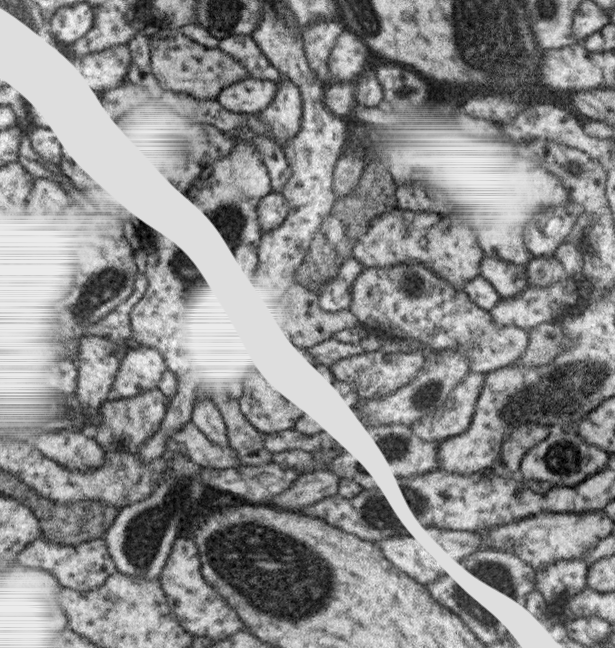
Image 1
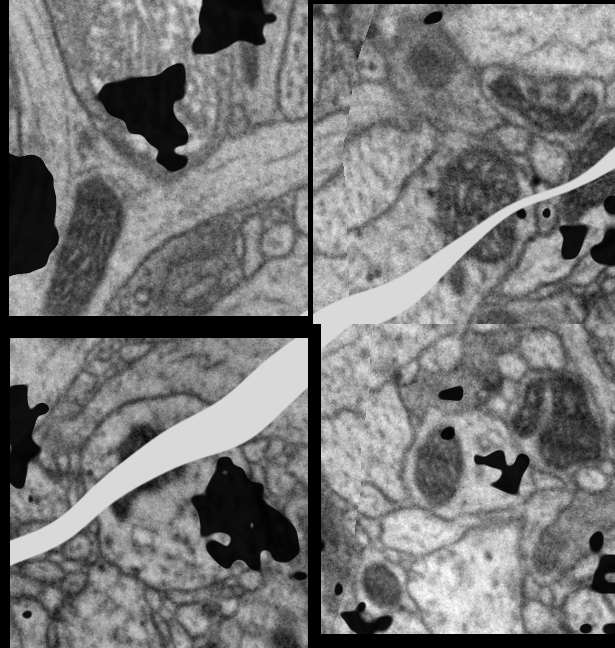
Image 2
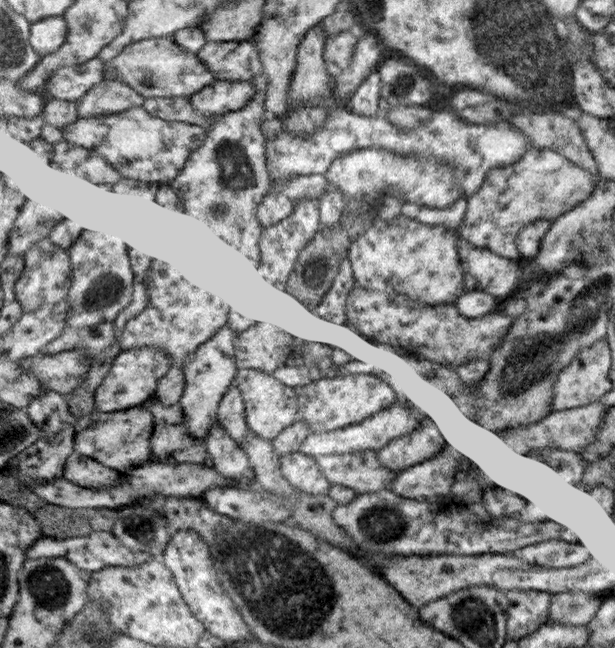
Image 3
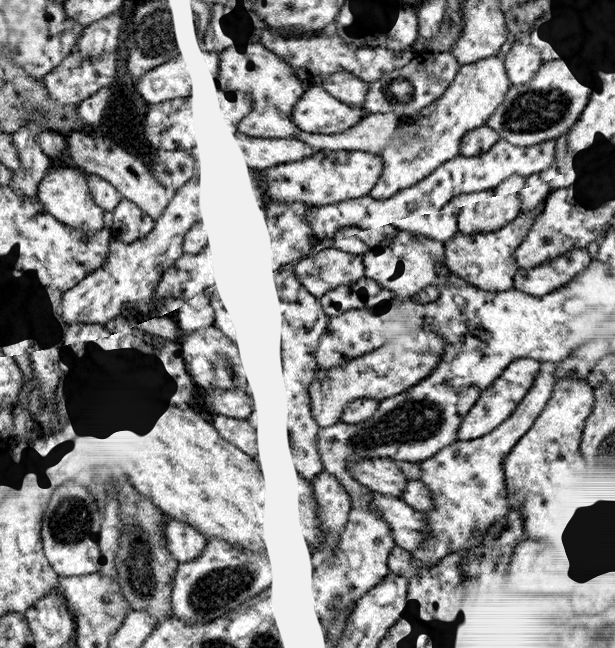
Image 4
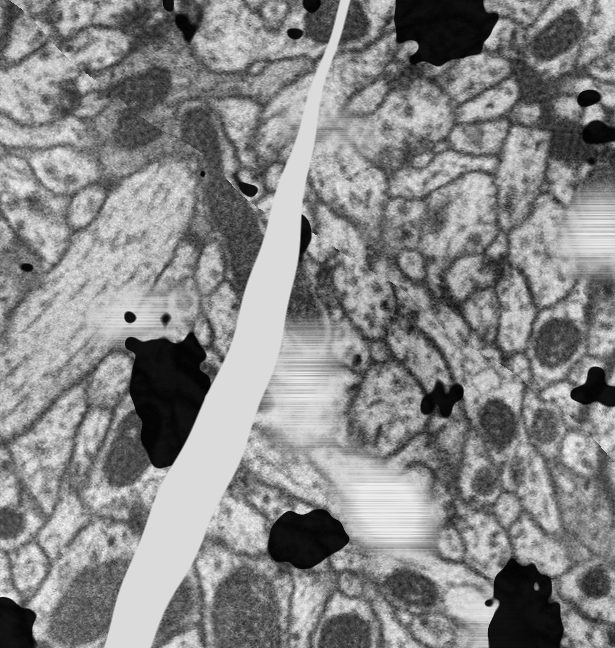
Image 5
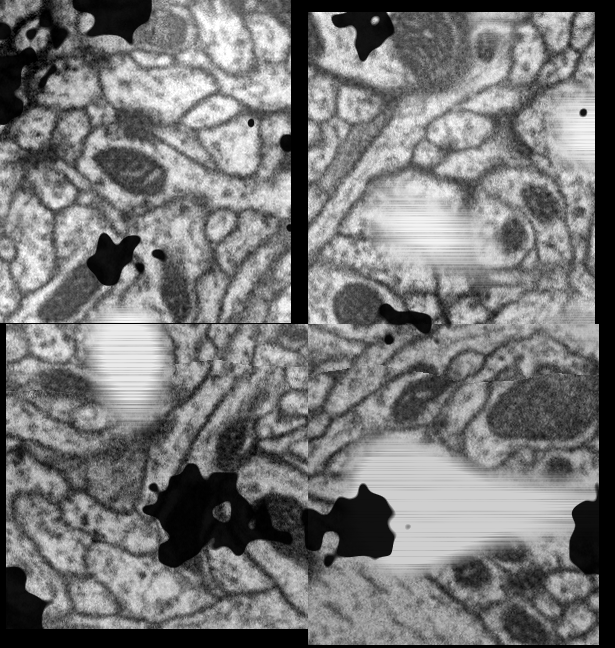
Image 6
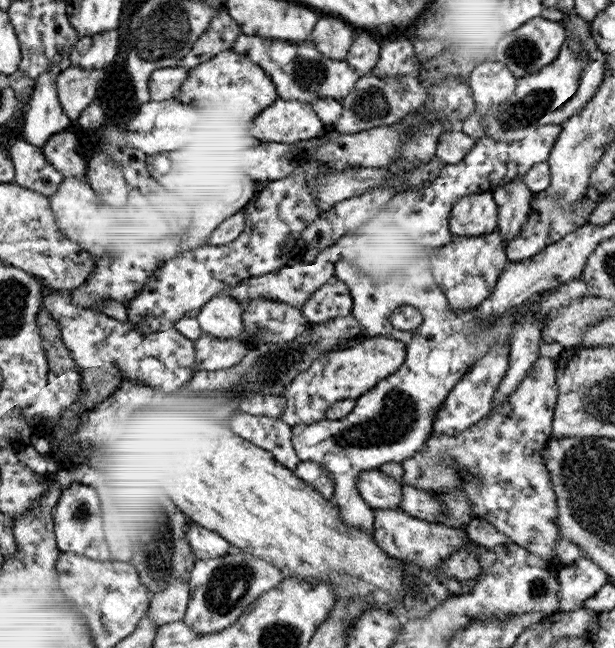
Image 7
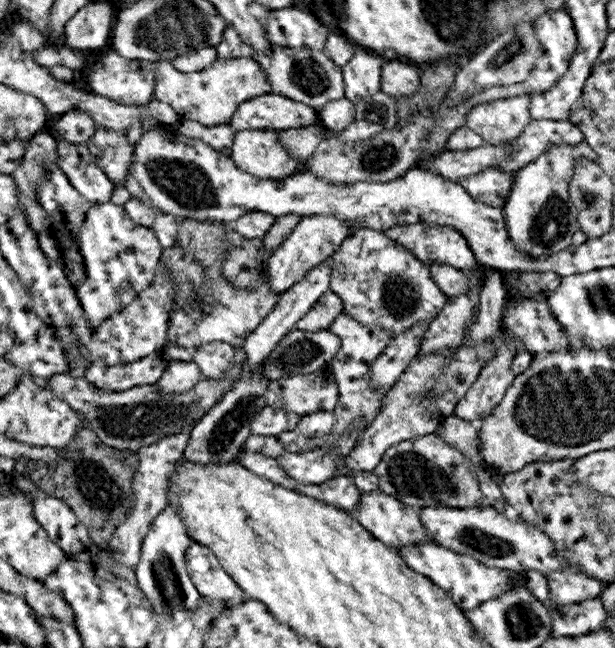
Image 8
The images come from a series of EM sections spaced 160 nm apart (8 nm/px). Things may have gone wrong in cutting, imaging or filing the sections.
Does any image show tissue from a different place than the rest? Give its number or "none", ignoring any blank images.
2

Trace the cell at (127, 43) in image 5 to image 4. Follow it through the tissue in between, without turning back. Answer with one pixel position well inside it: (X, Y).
(73, 524)

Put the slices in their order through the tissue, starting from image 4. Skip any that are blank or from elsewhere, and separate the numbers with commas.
4, 7, 5, 8, 6, 1, 3

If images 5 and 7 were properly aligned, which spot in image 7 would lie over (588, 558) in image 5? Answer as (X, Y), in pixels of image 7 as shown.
(495, 63)

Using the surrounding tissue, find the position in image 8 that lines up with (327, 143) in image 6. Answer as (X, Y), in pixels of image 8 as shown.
(365, 131)

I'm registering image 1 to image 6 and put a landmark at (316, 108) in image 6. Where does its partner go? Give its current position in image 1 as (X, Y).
(369, 81)

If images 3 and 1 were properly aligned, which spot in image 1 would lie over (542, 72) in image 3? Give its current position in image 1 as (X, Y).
(536, 87)

